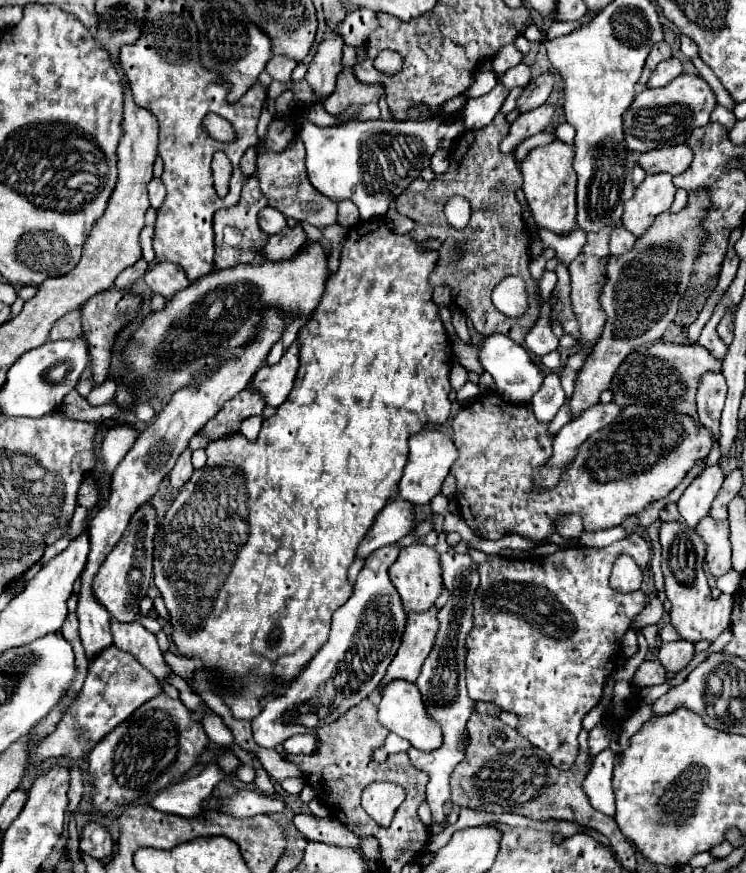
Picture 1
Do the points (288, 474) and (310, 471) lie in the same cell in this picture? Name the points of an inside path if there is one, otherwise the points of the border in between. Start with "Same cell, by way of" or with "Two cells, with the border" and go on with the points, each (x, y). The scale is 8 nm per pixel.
Same cell, by way of (299, 474)

